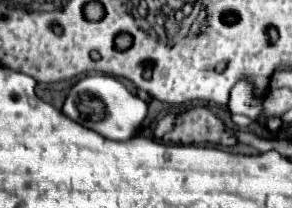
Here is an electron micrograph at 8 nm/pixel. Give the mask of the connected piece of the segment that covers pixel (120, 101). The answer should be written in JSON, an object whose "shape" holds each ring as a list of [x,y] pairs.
{"shape":[[[110,75],[84,77],[70,89],[70,93],[64,101],[64,107],[62,107],[62,113],[66,117],[70,117],[72,121],[76,121],[112,141],[130,139],[138,131],[142,119],[146,117],[146,111],[148,111],[146,103],[142,99],[134,97],[132,93],[128,93],[126,87]]]}

